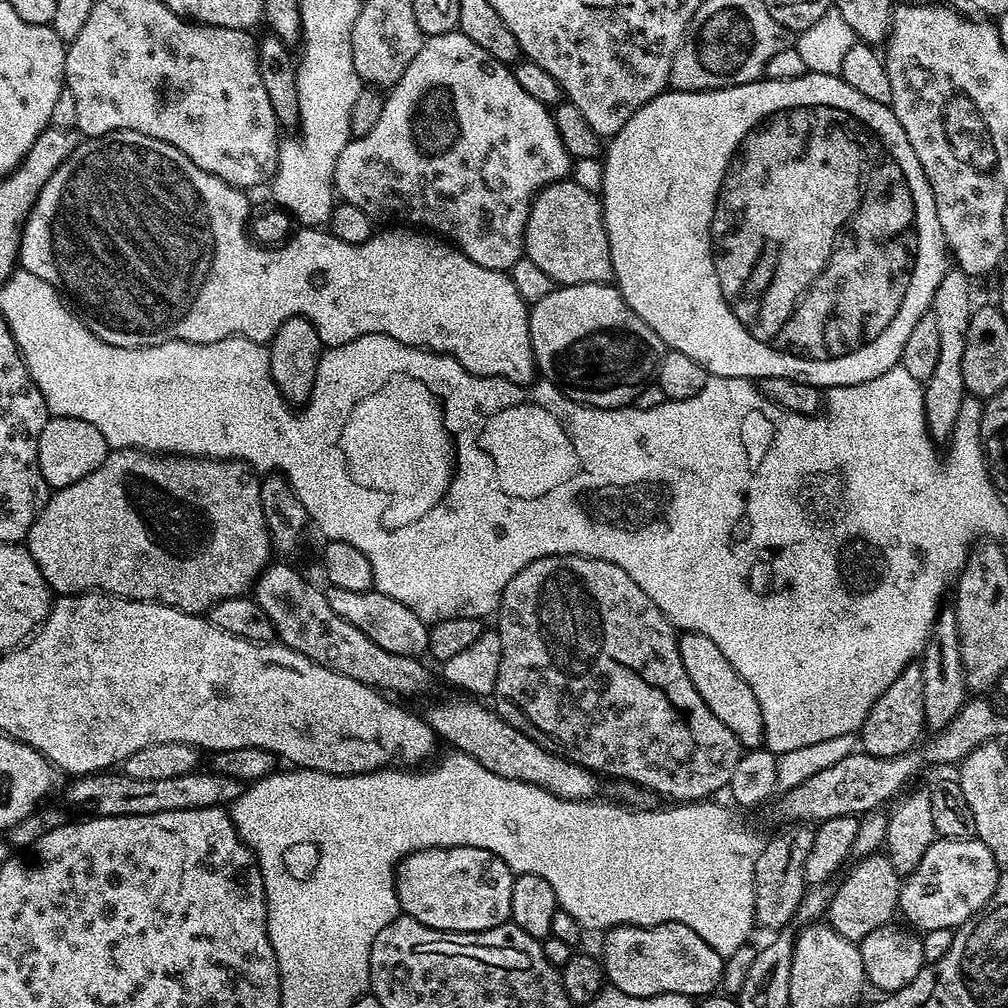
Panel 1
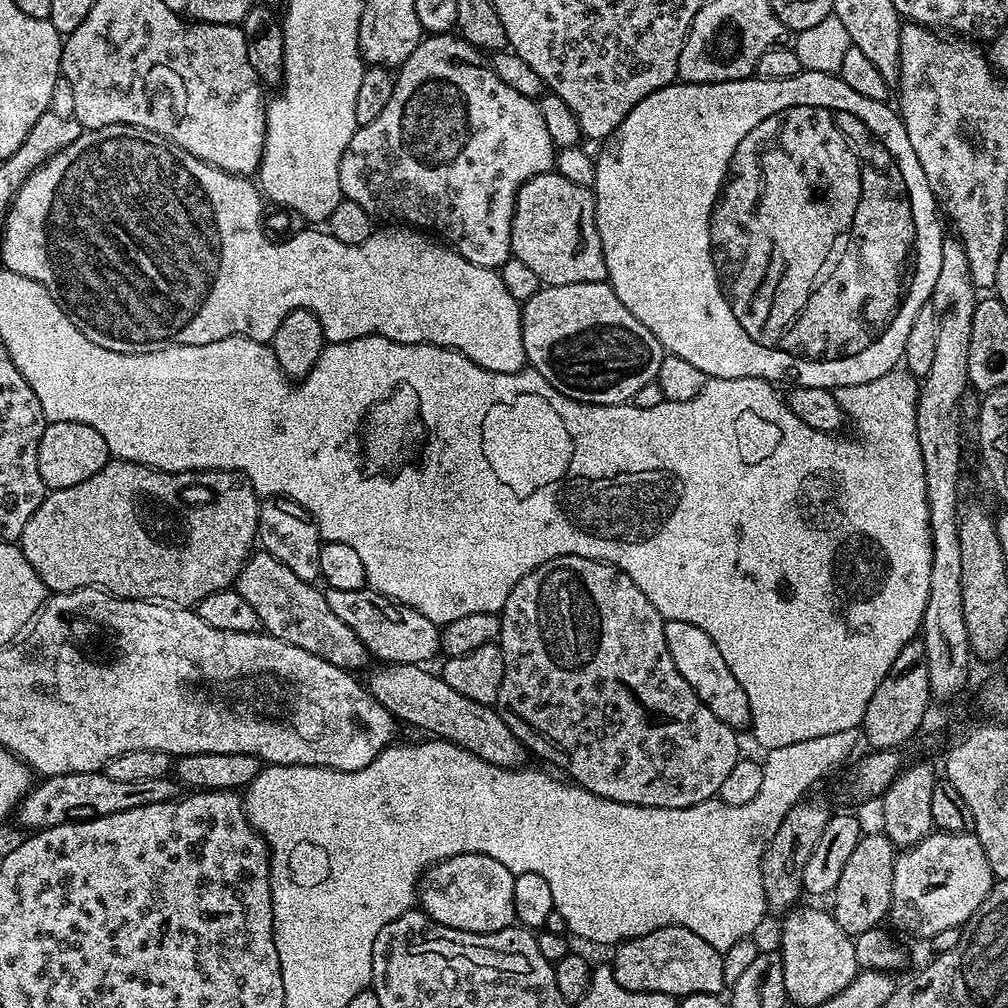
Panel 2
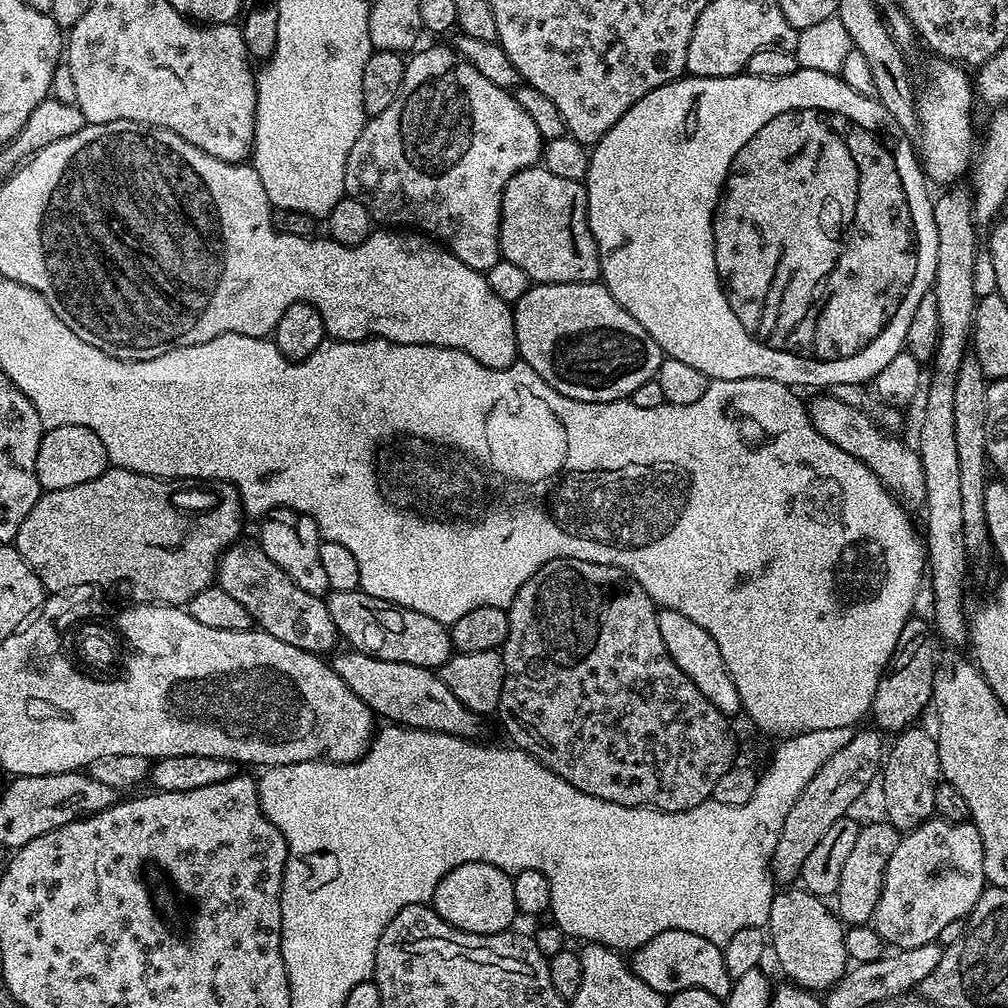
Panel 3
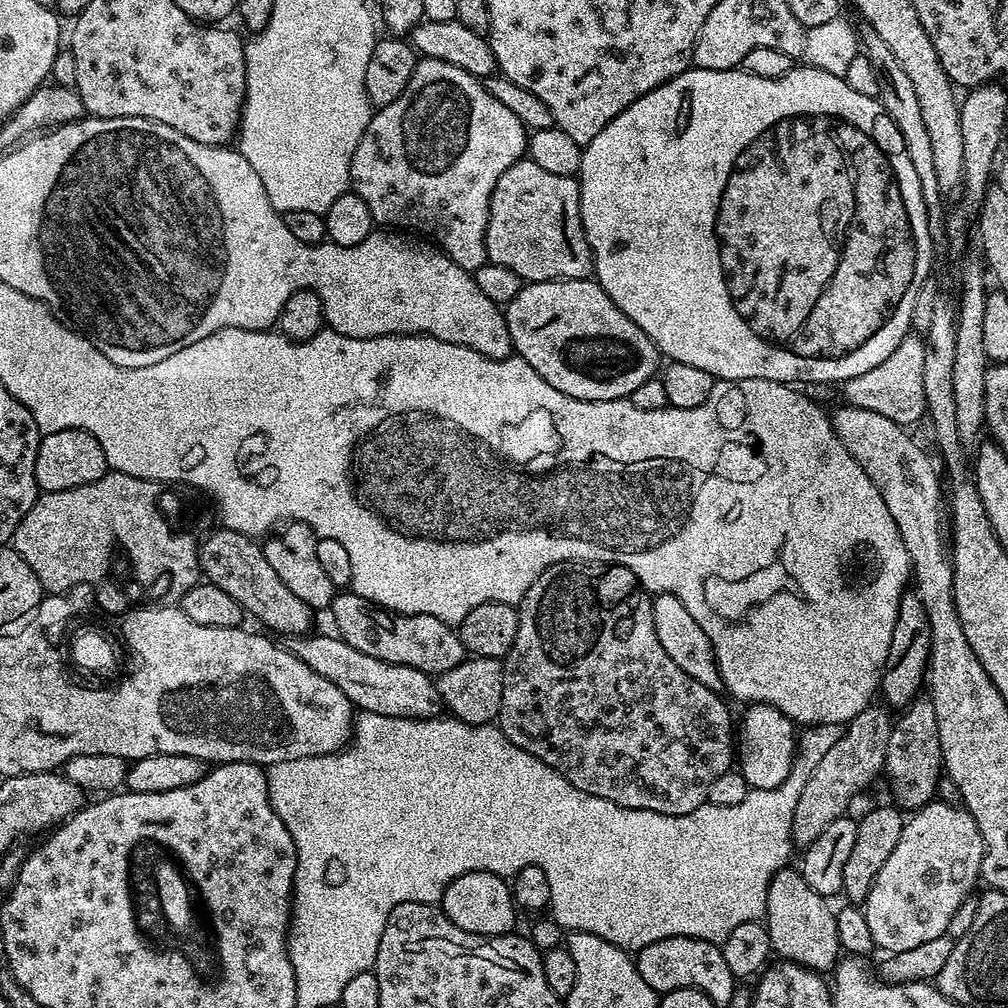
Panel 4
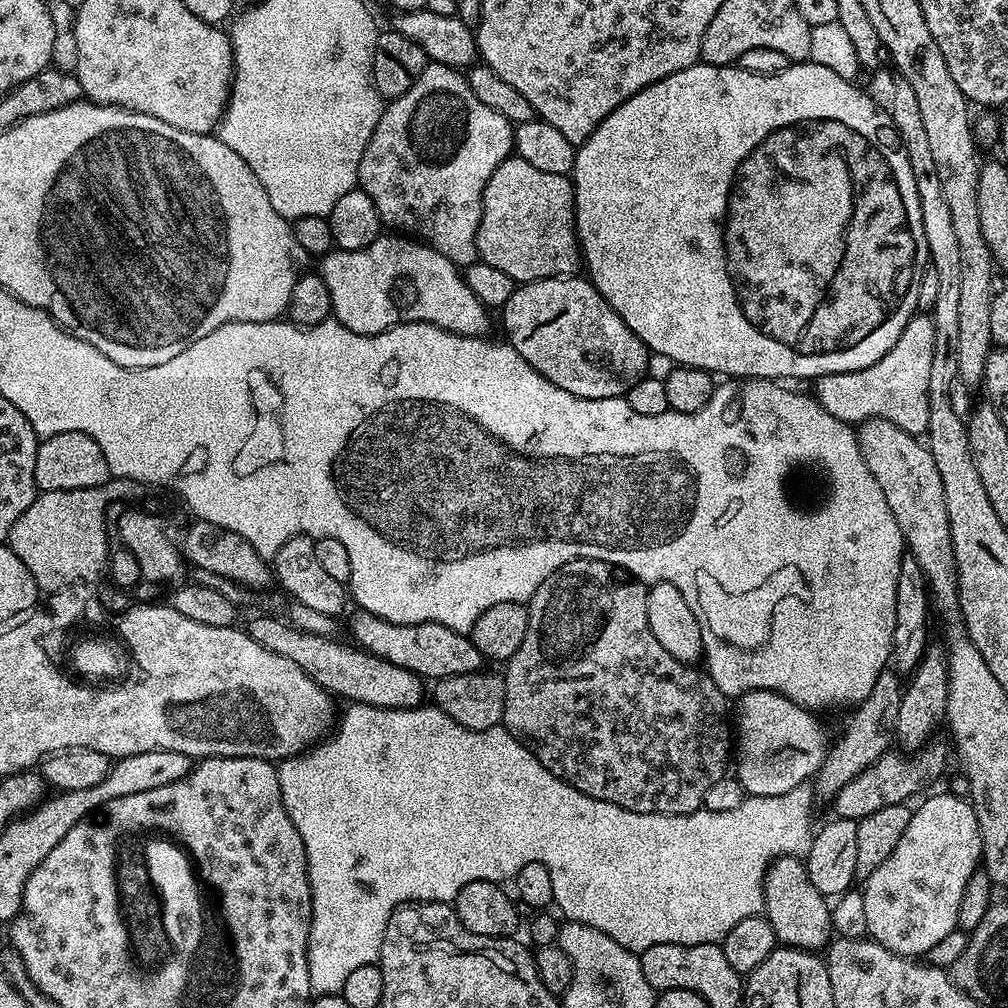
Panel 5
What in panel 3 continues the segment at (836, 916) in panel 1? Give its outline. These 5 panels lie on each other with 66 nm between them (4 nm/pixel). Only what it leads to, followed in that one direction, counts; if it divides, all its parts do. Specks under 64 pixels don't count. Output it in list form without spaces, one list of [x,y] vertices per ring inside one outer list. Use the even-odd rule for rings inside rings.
[[[879,819],[873,824],[865,823],[861,827],[850,855],[842,866],[842,878],[838,878],[834,908],[841,921],[848,926],[867,924],[871,921],[874,910],[878,906],[878,898],[882,898],[882,882],[886,874],[886,866],[890,862],[890,854],[898,850],[898,842],[902,834],[894,825],[888,823],[887,819]]]

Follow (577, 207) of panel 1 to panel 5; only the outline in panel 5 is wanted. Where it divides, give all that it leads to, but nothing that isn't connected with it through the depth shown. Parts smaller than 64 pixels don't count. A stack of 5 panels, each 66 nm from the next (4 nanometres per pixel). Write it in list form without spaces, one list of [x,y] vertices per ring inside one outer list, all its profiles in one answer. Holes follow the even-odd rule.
[[[515,154],[507,156],[498,170],[490,174],[481,206],[476,235],[479,263],[510,274],[517,285],[551,276],[571,276],[581,271],[574,190],[568,176],[537,170]]]

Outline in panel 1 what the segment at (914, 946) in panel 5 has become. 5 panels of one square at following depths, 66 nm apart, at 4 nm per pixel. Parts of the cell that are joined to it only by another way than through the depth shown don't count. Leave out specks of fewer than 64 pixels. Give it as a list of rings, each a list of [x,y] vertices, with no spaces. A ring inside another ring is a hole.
[[[938,838],[922,854],[922,862],[913,872],[903,877],[900,885],[899,915],[909,920],[907,923],[921,933],[939,928],[957,929],[994,894],[1000,884],[1001,865],[996,863],[982,841],[969,839]]]

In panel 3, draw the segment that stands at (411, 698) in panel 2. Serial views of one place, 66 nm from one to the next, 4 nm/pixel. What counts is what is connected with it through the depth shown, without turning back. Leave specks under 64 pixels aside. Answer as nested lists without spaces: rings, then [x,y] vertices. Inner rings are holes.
[[[355,650],[343,651],[337,651],[331,657],[333,670],[377,717],[385,716],[385,721],[405,728],[421,728],[465,738],[479,737],[481,717],[462,706],[462,702],[450,694],[450,686],[446,686],[433,669],[386,662]]]

